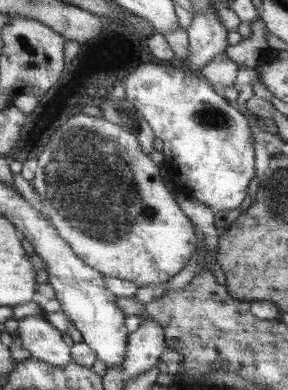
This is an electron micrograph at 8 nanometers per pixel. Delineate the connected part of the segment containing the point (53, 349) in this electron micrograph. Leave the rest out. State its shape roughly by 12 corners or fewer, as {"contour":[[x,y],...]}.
{"contour":[[39,315],[19,319],[16,333],[35,359],[69,366],[63,335]]}

